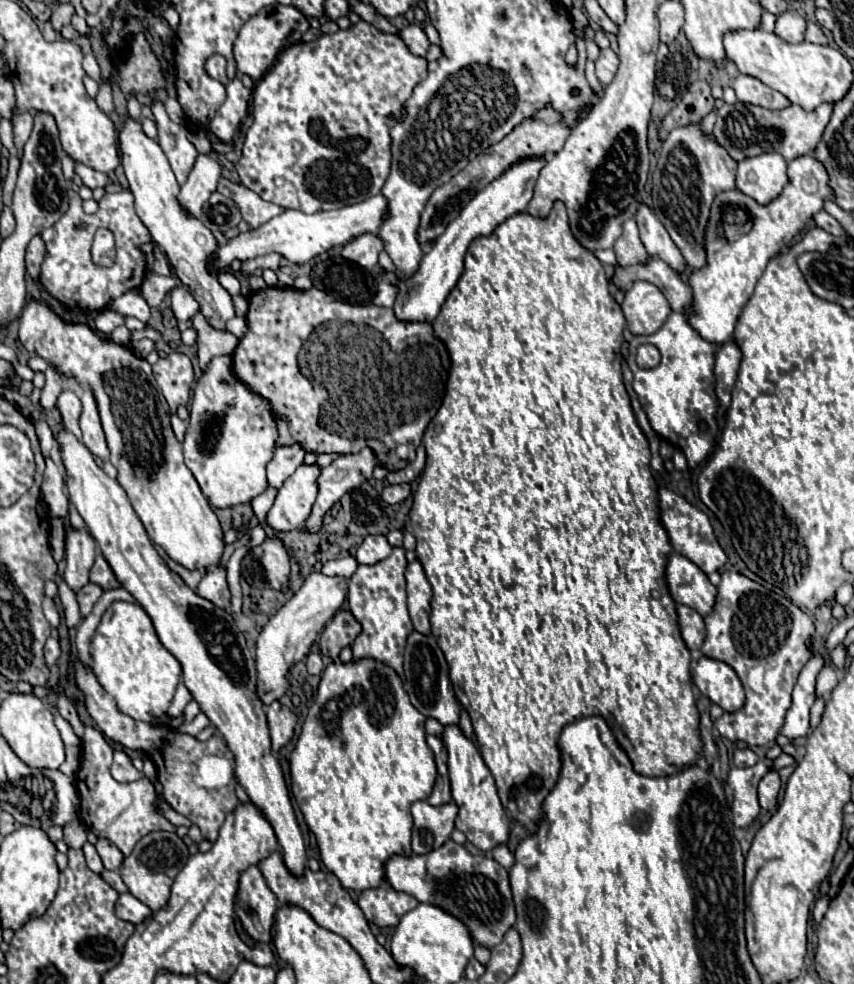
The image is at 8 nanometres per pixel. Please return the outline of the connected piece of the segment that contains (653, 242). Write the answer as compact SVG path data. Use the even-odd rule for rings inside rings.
M640 206L636 212L636 224L640 228L640 240L642 240L648 256L660 258L676 274L684 274L686 272L684 258L682 258L680 250L676 248L676 244L672 242L672 238L668 236L666 228L660 224L660 220L656 220L654 212L646 206Z

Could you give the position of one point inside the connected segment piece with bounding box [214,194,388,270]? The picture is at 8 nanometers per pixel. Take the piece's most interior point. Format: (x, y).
(297, 236)

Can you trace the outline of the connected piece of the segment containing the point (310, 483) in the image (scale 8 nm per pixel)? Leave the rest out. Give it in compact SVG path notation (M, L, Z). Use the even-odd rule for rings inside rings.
M302 464L298 470L282 484L276 502L268 512L268 524L276 532L286 532L298 528L306 522L318 496L318 464Z

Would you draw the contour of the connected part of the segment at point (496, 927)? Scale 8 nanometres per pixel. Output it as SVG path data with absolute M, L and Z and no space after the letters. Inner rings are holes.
M448 840L438 850L428 854L400 856L394 854L384 862L384 880L400 892L414 896L418 902L438 906L456 916L480 946L492 948L500 944L508 928L516 922L512 892L508 884L508 870L498 866L498 872L482 872L480 856L472 856L464 846ZM424 872L424 878L422 878Z

